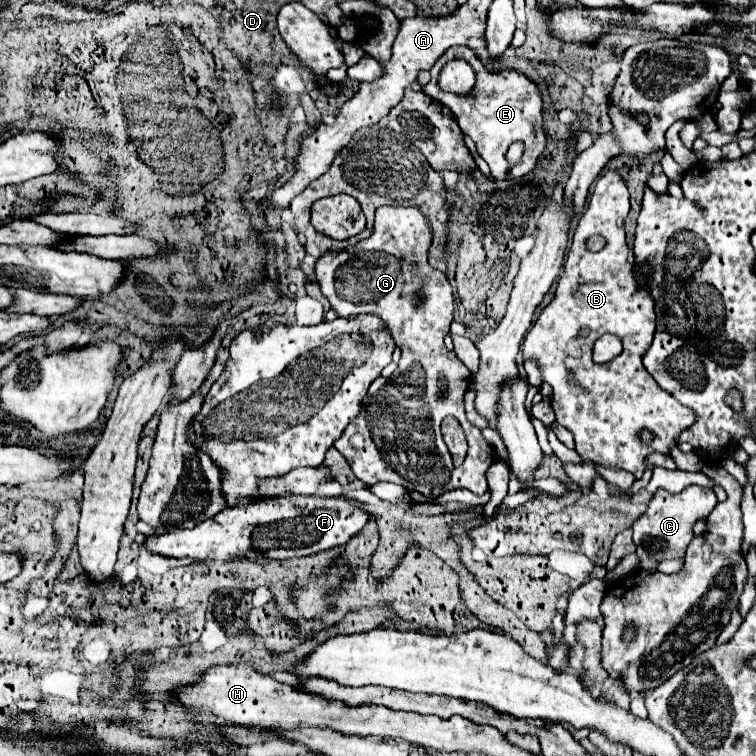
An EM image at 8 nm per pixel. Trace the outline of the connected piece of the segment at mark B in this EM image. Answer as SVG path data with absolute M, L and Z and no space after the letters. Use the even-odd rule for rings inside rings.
M606 171L590 197L588 209L580 215L578 227L574 231L572 247L566 255L564 271L558 279L558 287L554 293L554 299L540 309L538 319L534 327L528 331L522 353L524 357L536 357L542 369L542 379L548 381L554 389L552 393L552 409L556 413L556 423L566 427L576 441L576 453L582 459L592 459L594 463L608 467L608 469L624 469L634 473L636 479L640 479L646 471L646 459L652 453L664 453L670 455L670 447L676 445L676 437L694 425L696 417L692 409L680 405L676 399L672 399L664 389L660 389L650 377L650 373L642 365L642 357L648 351L648 345L652 345L652 333L656 329L656 311L654 301L650 295L650 285L638 283L638 265L630 263L630 249L626 243L624 233L624 219L630 211L630 193L628 185L622 179L618 171ZM592 235L602 235L606 239L606 247L598 253L592 253L586 249L586 241ZM604 333L614 333L620 337L624 349L618 357L614 357L608 363L594 363L592 359L592 347L596 339L600 339ZM568 373L574 373L574 385L568 383ZM640 429L654 431L656 439L650 445L644 445L638 441Z

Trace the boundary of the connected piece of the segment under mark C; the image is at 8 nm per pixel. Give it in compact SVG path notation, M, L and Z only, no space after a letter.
M688 485L684 491L672 495L666 489L658 489L650 501L650 507L644 515L640 515L632 529L634 529L634 543L640 545L640 569L646 569L646 573L656 573L656 567L660 561L674 559L676 555L682 557L686 553L688 543L694 537L694 525L698 519L706 517L716 507L716 493L712 489L700 487L700 485Z

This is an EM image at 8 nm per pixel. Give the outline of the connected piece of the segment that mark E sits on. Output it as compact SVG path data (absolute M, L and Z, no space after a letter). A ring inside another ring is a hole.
M450 47L450 49L446 49L444 57L440 57L434 63L430 73L432 73L432 79L430 79L430 83L426 83L422 87L422 91L428 97L446 105L454 113L460 129L476 143L476 151L488 163L494 179L522 177L536 167L538 159L542 157L542 153L546 149L548 137L546 137L546 131L540 125L542 123L542 95L538 91L538 85L532 79L528 79L526 75L522 75L514 69L502 69L502 71L486 69L470 47ZM454 57L470 61L474 71L478 73L478 83L474 85L472 97L446 97L444 91L438 89L438 73ZM516 139L524 141L524 145L526 145L524 157L522 157L520 165L508 167L508 163L504 161L504 153L506 153L508 145L514 143Z

